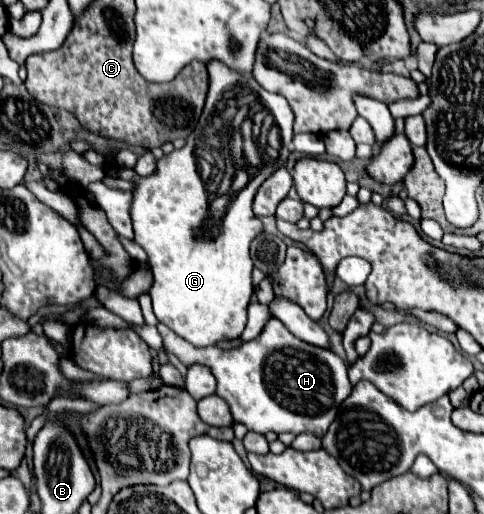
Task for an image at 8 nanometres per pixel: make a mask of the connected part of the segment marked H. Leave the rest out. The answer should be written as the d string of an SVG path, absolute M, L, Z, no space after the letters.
M272 318L258 338L254 338L250 342L242 342L238 348L232 348L232 350L222 350L218 346L196 348L196 346L188 344L186 340L182 340L180 336L176 336L176 332L172 332L164 324L158 324L158 332L164 340L164 350L172 352L186 368L190 368L194 364L202 364L202 366L210 368L210 372L216 378L216 394L230 406L230 414L232 414L234 422L244 424L252 432L258 432L258 434L310 432L316 436L324 436L328 432L328 426L332 424L340 404L344 402L344 398L350 396L346 362L330 350L300 342L278 318Z

